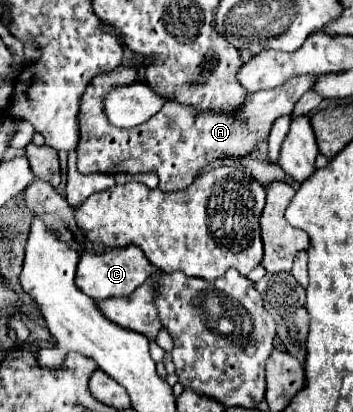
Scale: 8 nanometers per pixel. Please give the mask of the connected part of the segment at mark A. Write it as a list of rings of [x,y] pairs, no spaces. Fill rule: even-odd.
[[[117,66],[105,74],[95,76],[83,98],[79,110],[79,128],[81,140],[77,146],[77,170],[81,174],[105,172],[155,172],[159,176],[159,190],[177,192],[191,186],[195,176],[207,166],[227,156],[247,156],[261,142],[269,138],[271,126],[279,116],[291,114],[295,102],[313,86],[315,78],[293,78],[277,88],[259,90],[255,94],[247,94],[245,102],[231,112],[197,112],[195,106],[183,106],[179,102],[171,102],[163,106],[149,122],[139,124],[135,128],[117,128],[109,122],[103,110],[103,98],[113,88],[129,86],[135,82],[137,70]],[[147,138],[155,138],[155,146],[147,142]]]

